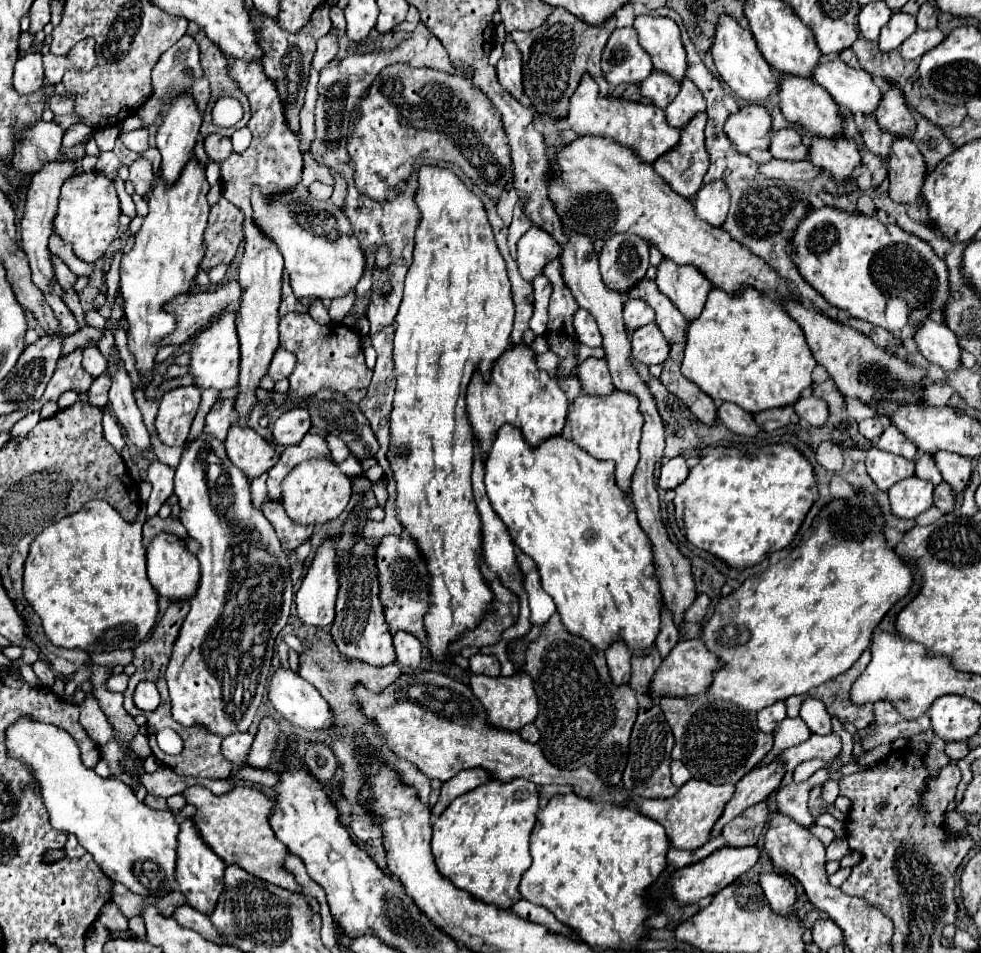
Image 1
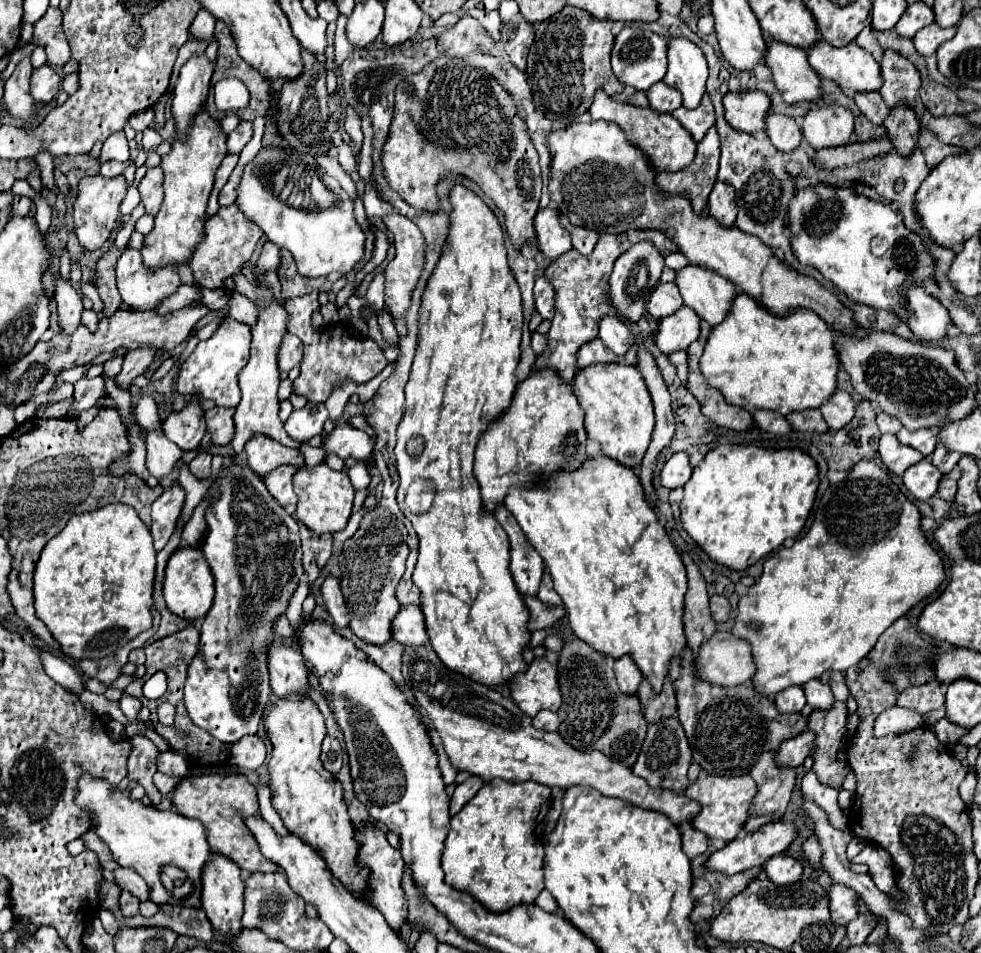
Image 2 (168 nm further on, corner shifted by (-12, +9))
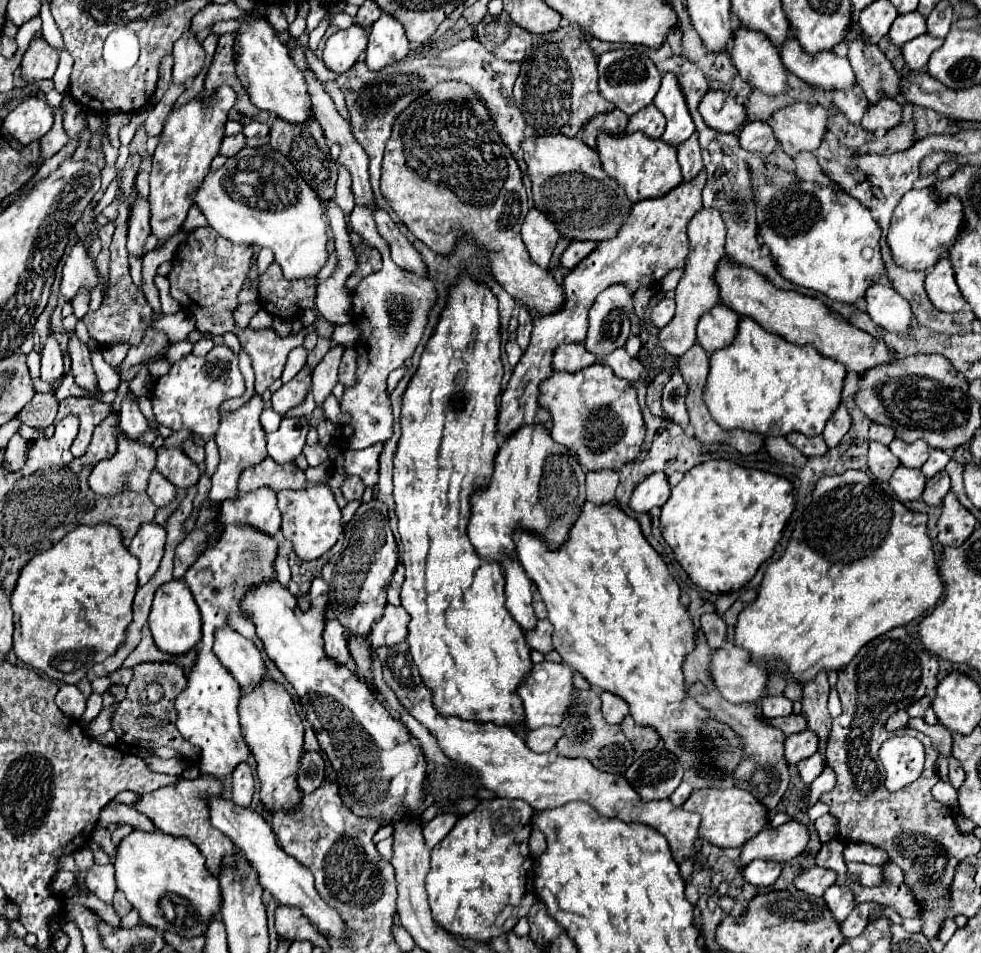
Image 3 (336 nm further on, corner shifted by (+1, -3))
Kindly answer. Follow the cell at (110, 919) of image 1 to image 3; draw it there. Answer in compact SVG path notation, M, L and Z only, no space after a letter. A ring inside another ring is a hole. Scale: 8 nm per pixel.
M116 890L114 900L112 900L112 906L114 906L114 910L116 910L116 914L118 914L118 916L126 916L126 914L132 910L130 902L126 900L126 896L124 896L120 890Z

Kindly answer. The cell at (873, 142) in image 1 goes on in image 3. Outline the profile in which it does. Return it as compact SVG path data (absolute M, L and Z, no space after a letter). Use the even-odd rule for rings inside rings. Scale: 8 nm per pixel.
M854 86L854 90L832 90L830 98L834 106L842 110L852 124L860 124L860 118L868 108L868 100L860 86Z

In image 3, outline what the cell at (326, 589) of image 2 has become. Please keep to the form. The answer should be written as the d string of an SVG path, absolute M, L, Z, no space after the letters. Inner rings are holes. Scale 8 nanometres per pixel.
M326 622L324 650L326 650L328 658L336 660L340 666L346 666L348 664L350 652L348 652L348 642L346 642L344 628L342 628L340 622Z

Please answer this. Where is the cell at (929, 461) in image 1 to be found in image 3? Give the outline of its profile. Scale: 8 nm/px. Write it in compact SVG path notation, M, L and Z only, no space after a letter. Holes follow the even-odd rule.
M932 450L932 452L930 452L930 458L928 458L926 464L922 466L922 474L924 474L926 478L932 478L936 472L940 472L940 470L948 464L948 460L950 460L950 456L948 456L946 452L942 452L942 450Z

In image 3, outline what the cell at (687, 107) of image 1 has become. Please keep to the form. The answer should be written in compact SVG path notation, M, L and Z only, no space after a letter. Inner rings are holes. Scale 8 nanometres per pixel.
M692 134L684 144L678 146L678 164L682 168L684 182L694 180L696 174L704 168L700 146L698 146L698 134Z

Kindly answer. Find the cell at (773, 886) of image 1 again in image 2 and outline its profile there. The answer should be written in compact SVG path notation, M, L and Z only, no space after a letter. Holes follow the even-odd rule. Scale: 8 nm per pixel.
M779 854L765 862L765 874L777 886L791 886L801 880L803 866L799 860L791 858L787 854Z

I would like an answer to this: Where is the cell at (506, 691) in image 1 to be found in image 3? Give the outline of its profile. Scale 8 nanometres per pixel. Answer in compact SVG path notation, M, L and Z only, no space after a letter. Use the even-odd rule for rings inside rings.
M541 662L533 665L526 680L518 688L518 696L522 698L526 710L526 728L536 730L540 726L558 726L566 716L566 710L570 710L570 706L574 706L574 702L578 700L574 696L572 668L562 662Z

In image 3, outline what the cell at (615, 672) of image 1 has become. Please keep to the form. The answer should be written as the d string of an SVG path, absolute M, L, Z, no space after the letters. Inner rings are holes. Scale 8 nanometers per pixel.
M602 692L600 700L602 700L602 714L604 714L606 722L620 724L628 716L628 704L622 698L618 698L610 692Z

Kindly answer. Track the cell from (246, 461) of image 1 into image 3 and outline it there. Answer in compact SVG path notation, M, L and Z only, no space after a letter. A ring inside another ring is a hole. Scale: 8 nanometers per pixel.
M272 458L262 460L258 466L244 470L244 492L254 492L258 488L272 488L280 492L284 488L304 490L308 486L304 472L296 464L276 464Z

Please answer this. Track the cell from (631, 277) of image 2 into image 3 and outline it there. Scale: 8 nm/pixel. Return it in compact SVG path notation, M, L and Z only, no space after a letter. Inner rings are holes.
M610 286L602 294L598 294L594 306L590 308L590 328L586 336L586 350L594 356L602 358L602 354L610 354L618 348L622 348L630 336L630 316L632 308L632 294L624 286Z

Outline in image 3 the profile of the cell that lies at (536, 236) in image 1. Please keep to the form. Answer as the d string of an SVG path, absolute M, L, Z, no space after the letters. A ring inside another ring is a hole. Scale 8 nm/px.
M532 208L522 224L522 240L526 244L526 250L530 254L530 258L542 266L542 268L548 268L548 262L550 262L550 256L552 256L552 250L556 248L558 244L558 238L560 238L560 232L556 230L554 222L548 220L548 216L538 210L538 208Z

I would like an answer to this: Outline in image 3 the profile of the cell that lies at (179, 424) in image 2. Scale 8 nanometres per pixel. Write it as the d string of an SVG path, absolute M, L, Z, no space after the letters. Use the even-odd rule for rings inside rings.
M158 448L156 452L158 452L156 468L168 482L172 482L176 488L190 488L198 484L200 470L190 458L186 458L186 454L182 454L182 450Z

